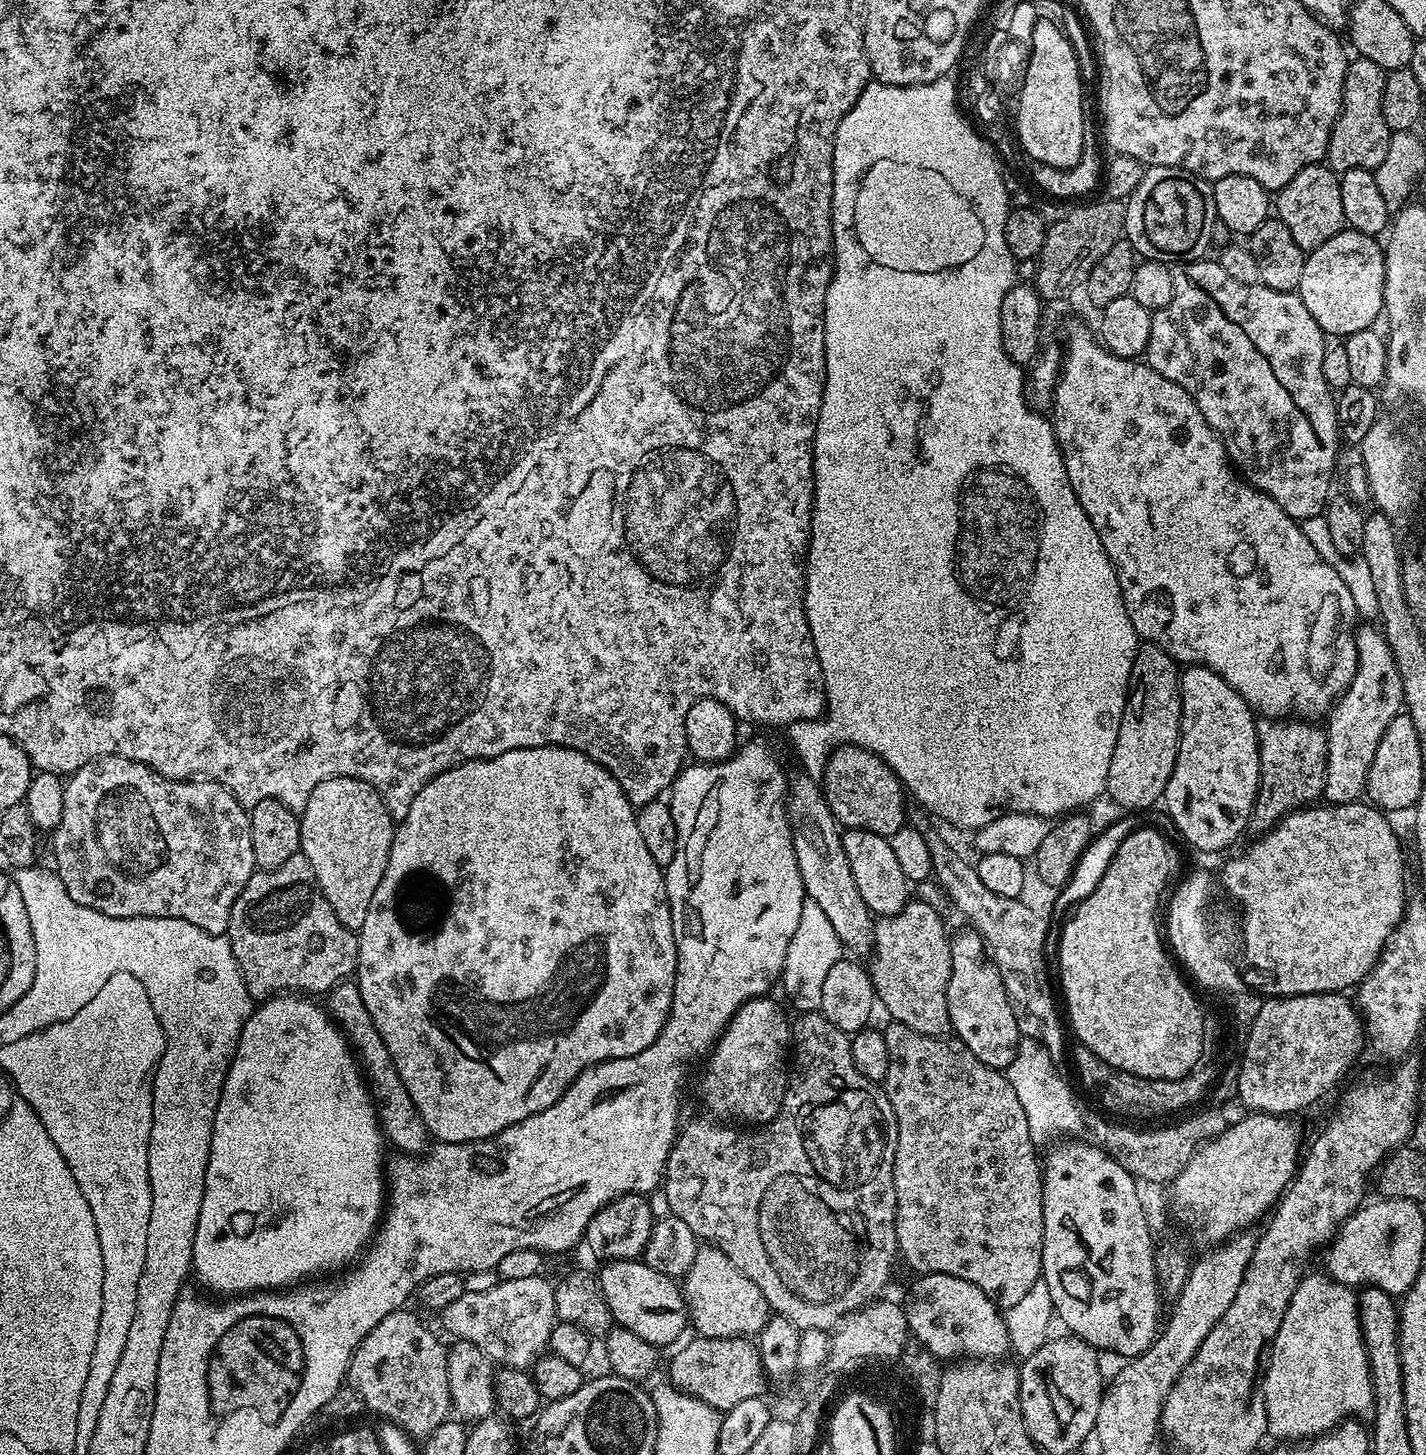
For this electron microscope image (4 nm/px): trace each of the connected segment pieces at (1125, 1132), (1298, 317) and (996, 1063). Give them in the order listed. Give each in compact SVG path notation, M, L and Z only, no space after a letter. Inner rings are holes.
M1239 1097L1209 1107L1178 1124L1140 1131L1118 1122L1109 1122L1106 1117L1094 1110L1085 1109L1081 1116L1084 1122L1083 1129L1092 1134L1093 1143L1103 1149L1108 1156L1114 1158L1137 1181L1143 1183L1144 1181L1154 1182L1156 1184L1164 1182L1166 1184L1171 1182L1189 1164L1190 1158L1193 1157L1193 1154L1201 1145L1216 1136L1220 1136L1230 1126L1237 1125L1248 1115L1248 1109Z
M1201 258L1190 260L1183 264L1177 264L1172 268L1174 278L1174 298L1170 298L1170 306L1166 310L1166 317L1172 324L1180 324L1180 340L1172 348L1172 369L1170 375L1178 382L1178 386L1185 388L1194 398L1198 410L1202 410L1202 418L1220 435L1228 449L1229 461L1234 465L1237 473L1247 480L1253 488L1265 492L1290 518L1297 522L1315 520L1328 507L1332 488L1332 475L1338 472L1338 453L1342 447L1340 423L1336 417L1336 396L1334 389L1328 385L1326 378L1322 376L1322 354L1326 343L1326 334L1314 322L1310 310L1306 310L1306 302L1302 302L1299 291L1279 292L1270 290L1266 285L1247 284L1238 282L1222 270L1222 266L1215 259Z
M975 930L960 932L951 937L952 969L946 990L946 1002L950 1010L951 1031L986 1066L1007 1070L1014 1062L1016 1045L1022 1037L1014 1010L1008 1001L1002 974L998 974L996 964L989 957L984 939Z

